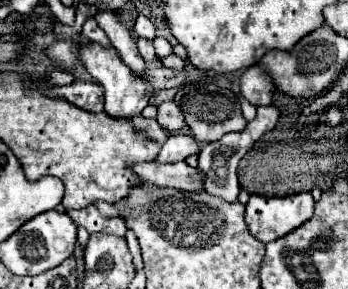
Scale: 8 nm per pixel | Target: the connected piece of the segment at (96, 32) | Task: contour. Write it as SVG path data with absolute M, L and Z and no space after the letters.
M89 18L83 25L81 32L93 42L97 42L102 47L110 47L110 41L105 32L98 26L94 18Z

